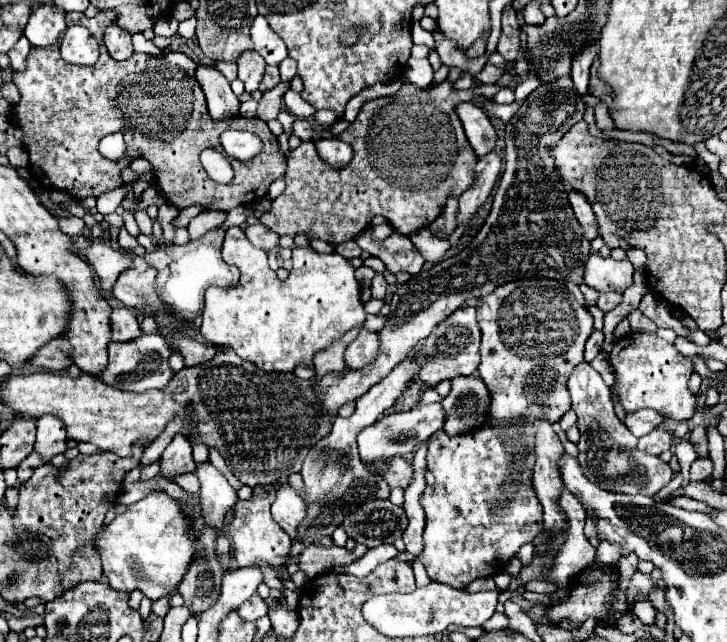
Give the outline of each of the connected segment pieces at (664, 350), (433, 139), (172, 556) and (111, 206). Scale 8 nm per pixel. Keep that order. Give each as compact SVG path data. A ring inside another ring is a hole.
M633 333L621 337L611 353L609 363L615 375L615 401L627 411L651 407L665 417L685 421L695 411L695 395L689 393L687 381L693 373L693 363L681 355L673 343L663 341L657 333Z
M449 81L431 85L429 89L417 89L411 83L405 83L391 97L367 101L361 107L357 119L341 133L341 139L353 147L353 161L337 173L337 169L319 161L311 141L301 143L287 155L287 189L273 201L271 213L265 213L261 223L277 235L305 235L309 239L321 239L331 245L355 239L371 225L375 215L385 217L393 231L401 235L413 235L415 231L429 227L441 215L445 201L449 197L459 199L475 179L477 155L463 133L459 117L455 115L455 105L459 101L471 101L473 95L485 95L493 99L497 89L499 85L475 85L469 91L453 91Z
M151 491L141 501L129 505L125 513L103 525L93 543L109 587L125 593L141 589L151 601L157 601L175 585L179 585L189 561L195 555L193 543L187 537L187 521L179 511L179 503L163 491Z
M125 187L115 189L115 191L111 191L111 193L101 193L101 195L97 197L97 211L99 211L101 215L113 213L113 211L121 205L123 197L125 197Z

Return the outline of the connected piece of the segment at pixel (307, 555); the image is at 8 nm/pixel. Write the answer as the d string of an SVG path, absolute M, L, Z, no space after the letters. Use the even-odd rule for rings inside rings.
M309 545L305 551L299 555L299 569L307 573L307 577L317 577L325 573L333 565L343 565L343 563L353 563L359 557L363 557L367 551L365 545L357 545L353 551L347 551L345 547L323 547L323 545Z

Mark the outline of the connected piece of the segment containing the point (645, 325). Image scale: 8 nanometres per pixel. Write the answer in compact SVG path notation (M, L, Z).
M633 309L633 311L627 315L627 319L629 319L629 323L635 327L635 331L655 331L655 329L657 329L657 325L655 325L651 319L647 319L639 309Z

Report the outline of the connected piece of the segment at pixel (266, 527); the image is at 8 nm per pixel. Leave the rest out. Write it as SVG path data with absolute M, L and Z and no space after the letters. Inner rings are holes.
M259 485L253 487L253 495L247 501L237 501L233 507L233 521L229 523L227 531L233 545L233 559L239 567L245 565L269 565L271 569L279 571L289 561L289 549L291 549L291 537L277 525L277 521L271 517L271 503L275 499L275 485Z

